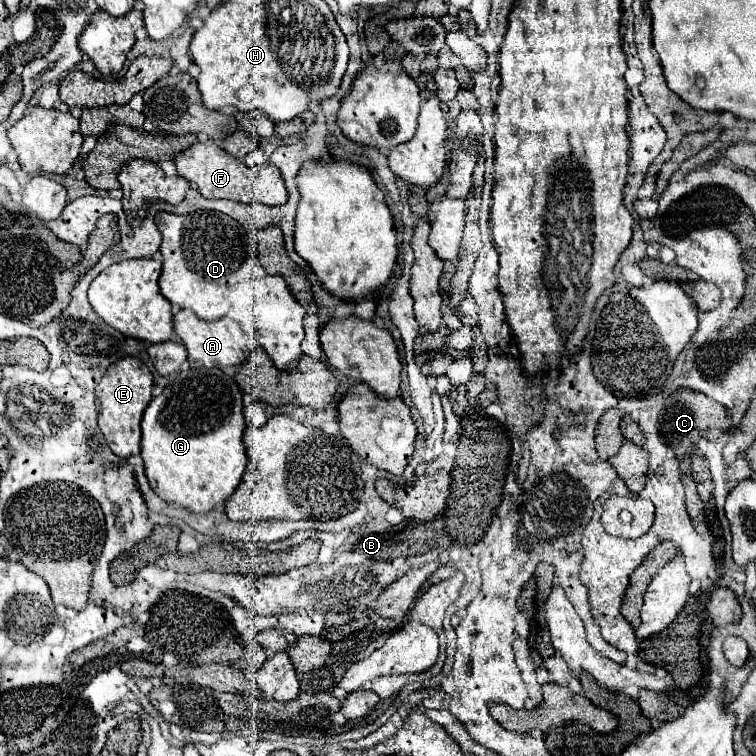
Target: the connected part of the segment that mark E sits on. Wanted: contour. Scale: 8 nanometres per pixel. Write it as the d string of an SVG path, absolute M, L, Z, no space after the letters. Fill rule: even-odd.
M123 357L115 361L107 373L97 383L95 395L99 399L99 429L105 435L105 443L109 449L127 459L131 455L137 455L141 451L141 417L145 407L151 401L151 389L153 389L153 375L149 367L137 359L137 357Z

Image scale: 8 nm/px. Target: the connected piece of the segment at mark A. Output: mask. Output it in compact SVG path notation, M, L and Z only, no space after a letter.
M181 309L175 317L175 333L181 337L187 353L189 353L189 363L191 367L237 367L241 365L247 355L245 355L245 347L247 347L247 333L241 329L241 325L233 319L217 319L217 321L203 321L199 319L195 313L191 313L191 309Z

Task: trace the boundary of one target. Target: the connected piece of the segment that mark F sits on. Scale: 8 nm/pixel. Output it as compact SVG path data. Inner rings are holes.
M201 141L191 145L177 155L177 173L187 181L195 183L203 197L207 199L231 199L243 203L265 203L265 205L283 205L287 201L287 189L277 167L247 167L241 159L231 157L227 151L219 149L213 141Z

